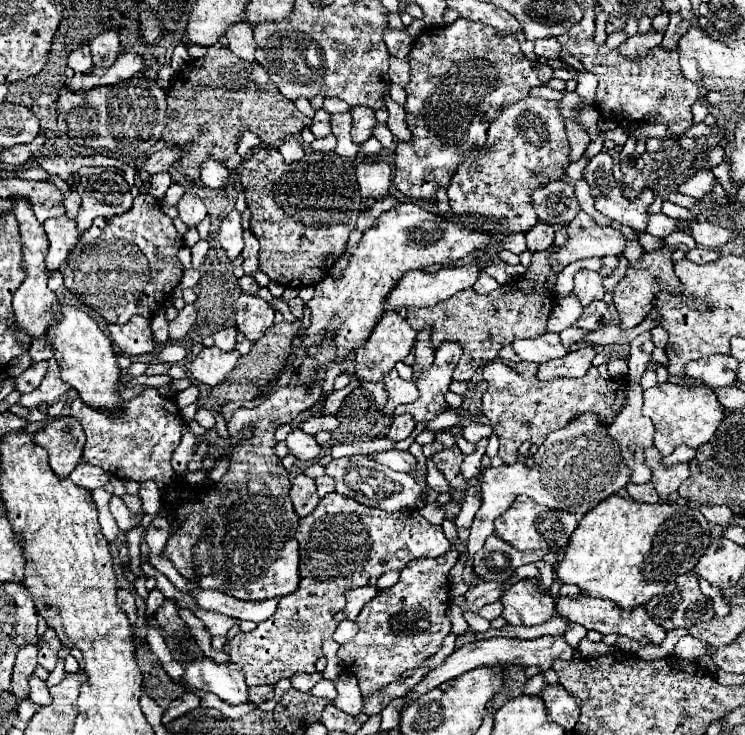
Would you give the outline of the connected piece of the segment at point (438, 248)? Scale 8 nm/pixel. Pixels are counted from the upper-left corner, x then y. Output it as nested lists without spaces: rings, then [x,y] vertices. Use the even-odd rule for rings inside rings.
[[[400,202],[398,206],[384,212],[368,232],[364,232],[340,280],[328,276],[320,284],[316,284],[316,294],[308,302],[308,308],[312,310],[312,324],[304,332],[302,348],[296,354],[292,352],[286,362],[292,362],[294,370],[298,370],[300,362],[306,356],[306,348],[312,344],[320,344],[324,334],[334,330],[336,330],[334,342],[338,348],[336,360],[344,358],[346,354],[360,348],[368,340],[374,324],[384,312],[386,294],[394,288],[396,280],[400,280],[404,272],[420,270],[430,264],[454,264],[476,250],[488,248],[496,240],[500,238],[494,232],[470,228],[462,224],[462,220],[436,216],[428,210],[422,210],[414,202]]]

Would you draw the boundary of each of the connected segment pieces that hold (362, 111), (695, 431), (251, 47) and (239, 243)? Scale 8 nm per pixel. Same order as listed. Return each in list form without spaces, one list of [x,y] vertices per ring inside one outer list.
[[[356,106],[352,108],[352,140],[356,140],[358,144],[362,144],[364,140],[368,140],[368,136],[372,136],[372,130],[374,126],[378,124],[376,118],[374,118],[374,110],[370,108],[364,108],[364,106]]]
[[[664,382],[664,384],[656,384],[644,390],[644,416],[652,418],[656,426],[654,444],[662,456],[668,456],[680,444],[688,444],[690,448],[698,448],[706,444],[714,436],[716,428],[720,426],[724,418],[722,412],[724,408],[718,402],[716,394],[708,392],[708,388],[704,386],[680,388],[676,384]]]
[[[238,22],[234,24],[232,28],[228,28],[228,34],[226,38],[230,40],[230,50],[246,60],[246,62],[256,62],[254,58],[254,52],[256,52],[256,40],[252,36],[252,28],[248,28],[248,24],[244,22]]]
[[[232,210],[222,220],[220,230],[218,230],[218,242],[226,250],[230,260],[234,260],[242,252],[242,248],[244,248],[244,240],[242,240],[242,216],[240,216],[238,210]]]

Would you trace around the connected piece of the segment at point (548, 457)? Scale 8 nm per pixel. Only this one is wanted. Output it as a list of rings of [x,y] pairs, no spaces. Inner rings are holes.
[[[592,414],[578,416],[566,428],[550,432],[544,444],[534,454],[532,468],[526,468],[526,464],[522,462],[516,462],[512,466],[498,466],[498,468],[490,466],[484,472],[484,480],[482,480],[482,506],[476,512],[476,518],[470,528],[464,582],[476,584],[476,576],[472,572],[472,556],[484,546],[486,538],[494,534],[494,520],[512,506],[516,496],[526,494],[538,504],[544,504],[548,508],[566,510],[584,516],[594,506],[598,506],[604,498],[625,488],[629,478],[630,470],[623,461],[616,440],[608,436],[608,428],[604,428]]]

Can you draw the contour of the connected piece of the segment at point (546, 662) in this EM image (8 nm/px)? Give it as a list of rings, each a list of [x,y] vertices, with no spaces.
[[[542,636],[542,638],[534,638],[534,640],[520,640],[520,638],[488,638],[488,640],[476,640],[476,642],[468,642],[460,648],[456,648],[444,662],[442,666],[434,668],[422,682],[418,682],[410,692],[406,692],[402,696],[402,700],[406,702],[404,708],[408,704],[418,700],[420,696],[424,696],[426,692],[434,690],[436,686],[440,686],[442,682],[456,678],[476,666],[504,666],[504,664],[520,664],[520,666],[538,666],[542,672],[552,670],[552,662],[556,660],[570,660],[574,654],[574,650],[566,644],[566,640],[560,636]]]

